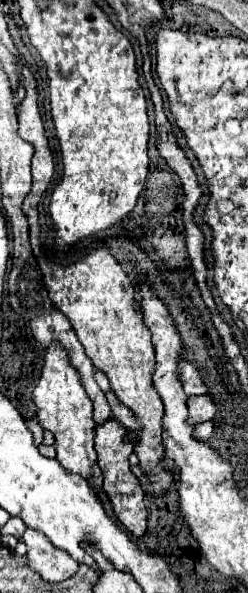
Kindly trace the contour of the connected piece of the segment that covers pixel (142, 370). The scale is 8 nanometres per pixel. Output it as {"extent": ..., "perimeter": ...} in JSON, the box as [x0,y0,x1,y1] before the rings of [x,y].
{"extent":[45,248,175,496],"perimeter":[[[97,248],[87,258],[69,266],[51,266],[53,268],[45,276],[49,298],[53,306],[61,310],[71,322],[85,348],[85,356],[97,370],[107,374],[115,396],[139,418],[139,430],[129,432],[125,442],[135,446],[139,468],[149,480],[147,492],[151,496],[163,496],[175,484],[175,476],[163,464],[163,402],[153,386],[155,348],[151,342],[151,332],[145,326],[141,306],[137,304],[135,288],[107,248]]]}

